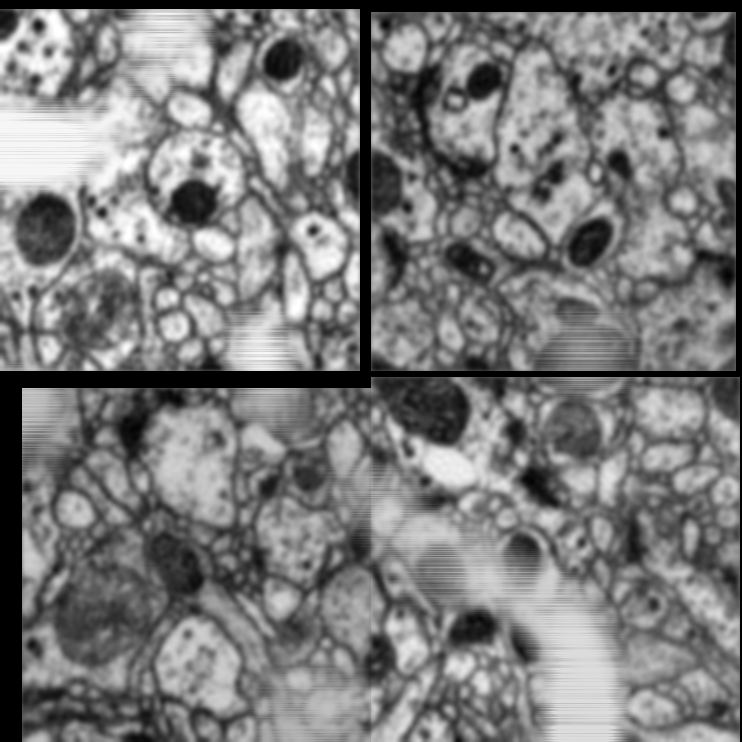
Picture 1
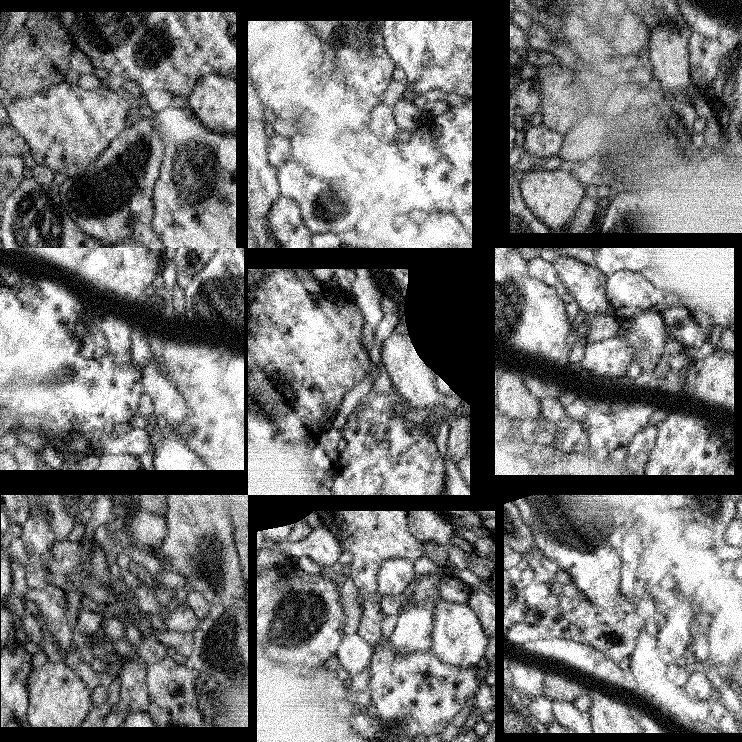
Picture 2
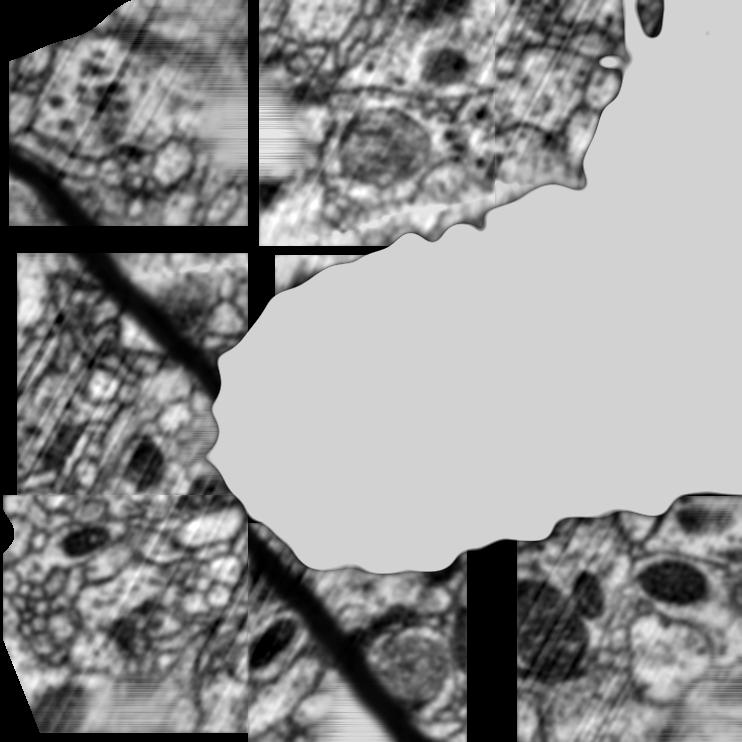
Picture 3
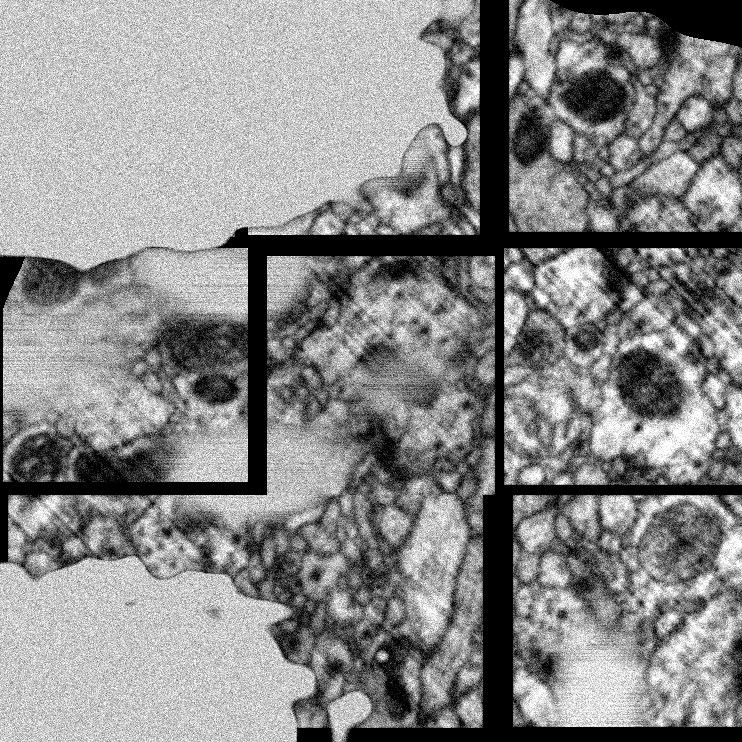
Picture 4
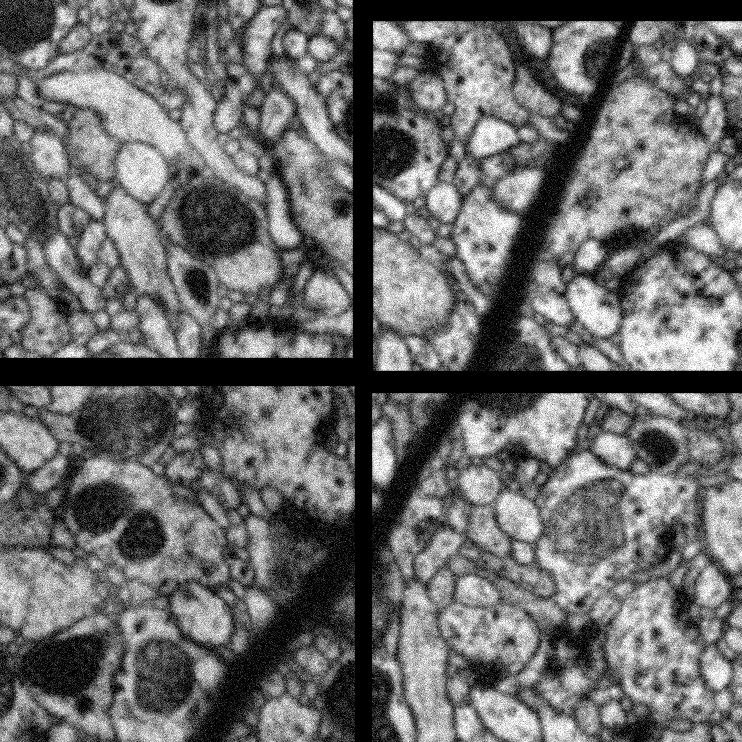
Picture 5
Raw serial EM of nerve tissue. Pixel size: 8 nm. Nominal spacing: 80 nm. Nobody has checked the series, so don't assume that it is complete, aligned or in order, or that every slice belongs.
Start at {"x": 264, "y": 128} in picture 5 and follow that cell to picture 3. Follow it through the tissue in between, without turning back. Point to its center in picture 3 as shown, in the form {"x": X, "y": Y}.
{"x": 220, "y": 527}

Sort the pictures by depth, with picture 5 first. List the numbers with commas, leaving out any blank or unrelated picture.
5, 2, 4, 3, 1

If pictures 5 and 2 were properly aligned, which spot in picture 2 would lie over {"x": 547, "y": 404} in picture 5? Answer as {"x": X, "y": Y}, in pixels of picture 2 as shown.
{"x": 531, "y": 335}

